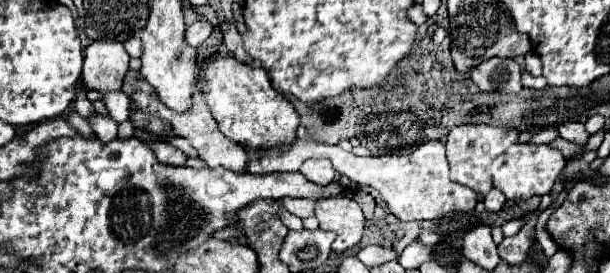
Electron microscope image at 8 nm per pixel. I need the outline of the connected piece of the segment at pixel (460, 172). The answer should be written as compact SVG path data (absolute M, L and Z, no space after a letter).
M464 124L464 126L452 128L452 132L448 134L448 142L446 142L450 178L458 184L472 188L478 194L486 194L490 188L496 187L494 186L496 156L506 152L510 144L516 144L516 140L518 140L518 132L510 128L498 128L498 126L486 126L486 124L478 124L478 126Z

